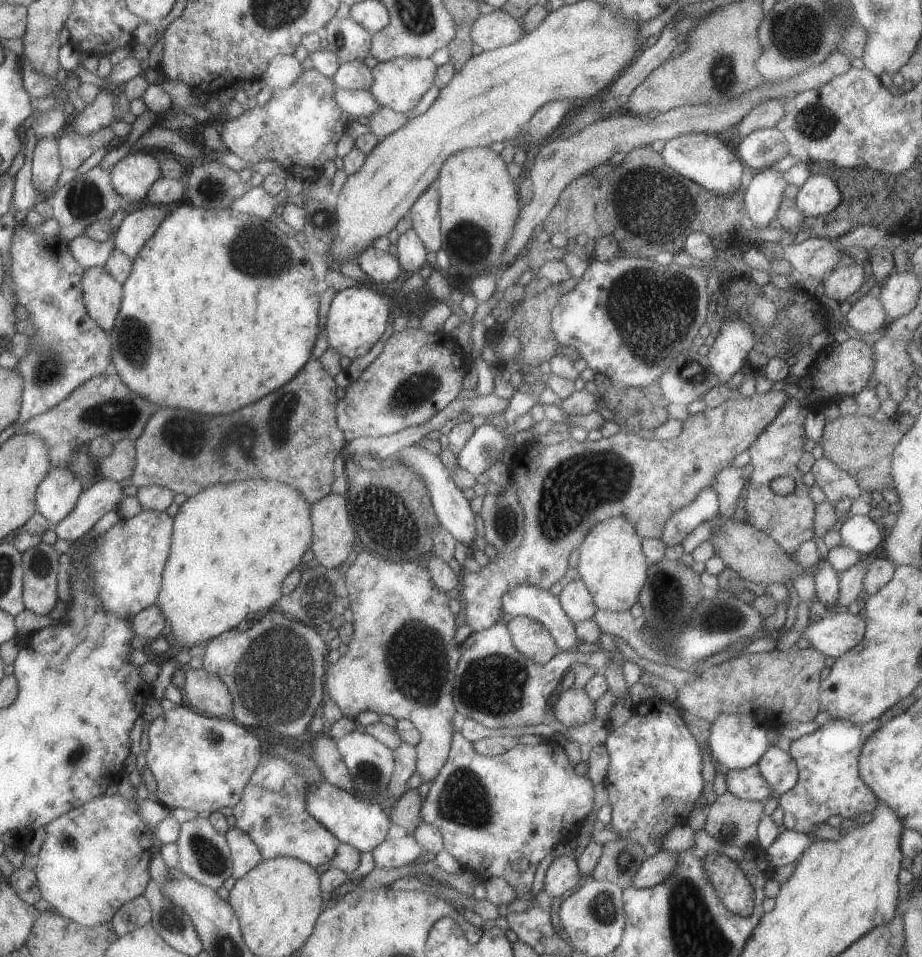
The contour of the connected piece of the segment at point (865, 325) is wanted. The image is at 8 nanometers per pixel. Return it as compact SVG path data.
M869 293L851 304L851 308L844 318L852 329L862 334L881 332L888 323L881 304Z

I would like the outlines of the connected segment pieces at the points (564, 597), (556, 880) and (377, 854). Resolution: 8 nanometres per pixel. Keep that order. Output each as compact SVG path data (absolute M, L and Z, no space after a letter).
M573 579L562 587L556 598L571 623L591 619L596 610L585 584Z
M569 855L559 856L549 864L542 890L551 899L557 898L579 887L580 878L576 862Z
M412 835L402 838L387 838L379 842L371 855L377 869L389 870L415 862L421 852L421 846L417 844Z

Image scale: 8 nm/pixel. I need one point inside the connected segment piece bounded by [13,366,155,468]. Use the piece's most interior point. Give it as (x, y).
(103, 406)

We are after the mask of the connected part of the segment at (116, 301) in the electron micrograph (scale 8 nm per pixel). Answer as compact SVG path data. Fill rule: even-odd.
M104 266L83 270L81 291L87 315L105 333L111 332L122 300L122 286L105 272Z

